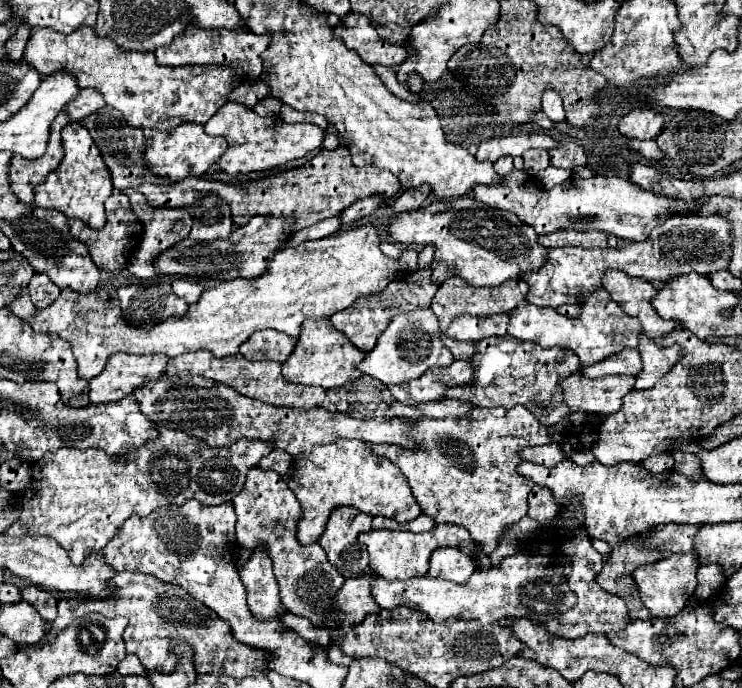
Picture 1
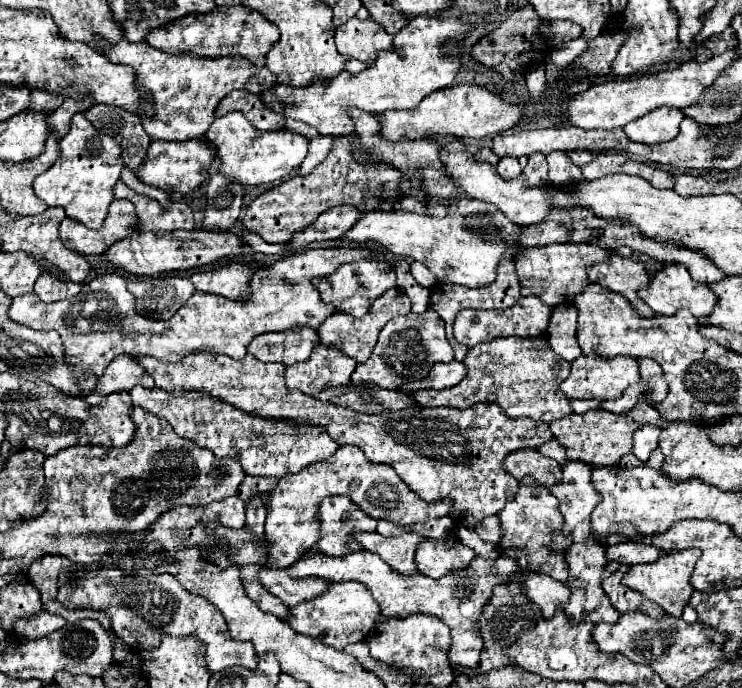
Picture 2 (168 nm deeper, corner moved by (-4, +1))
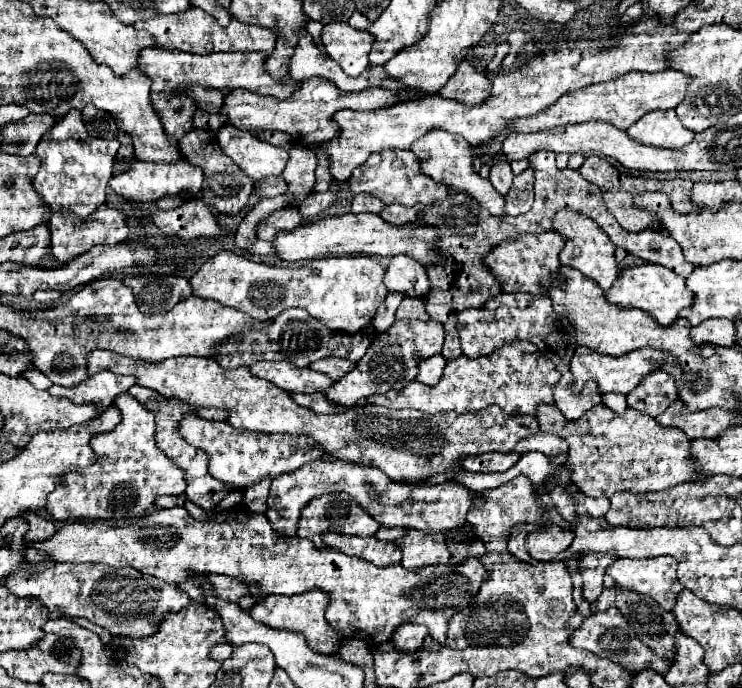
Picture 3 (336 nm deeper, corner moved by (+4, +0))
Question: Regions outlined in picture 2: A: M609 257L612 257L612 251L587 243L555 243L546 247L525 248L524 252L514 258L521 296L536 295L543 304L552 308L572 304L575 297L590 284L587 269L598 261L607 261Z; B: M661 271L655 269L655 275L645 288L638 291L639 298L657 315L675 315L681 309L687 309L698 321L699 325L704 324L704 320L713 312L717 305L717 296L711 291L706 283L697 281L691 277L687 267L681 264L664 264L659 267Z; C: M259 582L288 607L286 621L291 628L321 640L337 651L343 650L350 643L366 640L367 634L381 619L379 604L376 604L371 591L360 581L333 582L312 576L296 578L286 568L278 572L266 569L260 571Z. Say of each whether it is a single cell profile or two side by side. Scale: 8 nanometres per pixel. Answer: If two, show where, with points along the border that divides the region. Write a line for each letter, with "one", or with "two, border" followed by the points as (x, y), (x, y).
A: one
B: one
C: two, border (334, 582), (322, 595), (288, 608)

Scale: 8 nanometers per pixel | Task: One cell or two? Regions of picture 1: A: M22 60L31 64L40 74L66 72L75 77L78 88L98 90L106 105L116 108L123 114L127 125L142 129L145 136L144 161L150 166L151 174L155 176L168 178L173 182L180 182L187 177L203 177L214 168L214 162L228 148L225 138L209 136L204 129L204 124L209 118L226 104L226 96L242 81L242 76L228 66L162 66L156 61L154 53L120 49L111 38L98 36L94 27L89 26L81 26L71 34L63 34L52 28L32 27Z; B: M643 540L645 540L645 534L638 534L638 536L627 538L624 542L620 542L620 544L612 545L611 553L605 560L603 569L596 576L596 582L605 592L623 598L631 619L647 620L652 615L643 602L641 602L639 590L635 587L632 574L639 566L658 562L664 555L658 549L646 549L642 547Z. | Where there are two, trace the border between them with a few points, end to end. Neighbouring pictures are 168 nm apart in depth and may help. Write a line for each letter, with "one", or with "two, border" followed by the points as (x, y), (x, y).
A: two, border (203, 125), (183, 122), (170, 132), (151, 128), (142, 129)
B: one

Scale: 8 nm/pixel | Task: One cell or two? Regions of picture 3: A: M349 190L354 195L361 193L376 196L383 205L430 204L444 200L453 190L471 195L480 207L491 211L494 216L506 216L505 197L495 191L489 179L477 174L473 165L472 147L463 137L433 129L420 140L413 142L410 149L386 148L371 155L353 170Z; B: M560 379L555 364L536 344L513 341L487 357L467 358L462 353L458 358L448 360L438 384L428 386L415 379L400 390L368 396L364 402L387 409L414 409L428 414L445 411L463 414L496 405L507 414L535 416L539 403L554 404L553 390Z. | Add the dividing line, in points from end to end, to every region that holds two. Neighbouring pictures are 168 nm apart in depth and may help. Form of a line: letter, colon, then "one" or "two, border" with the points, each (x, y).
A: two, border (409, 149), (418, 158), (422, 171), (436, 181), (448, 185), (452, 190)
B: one

